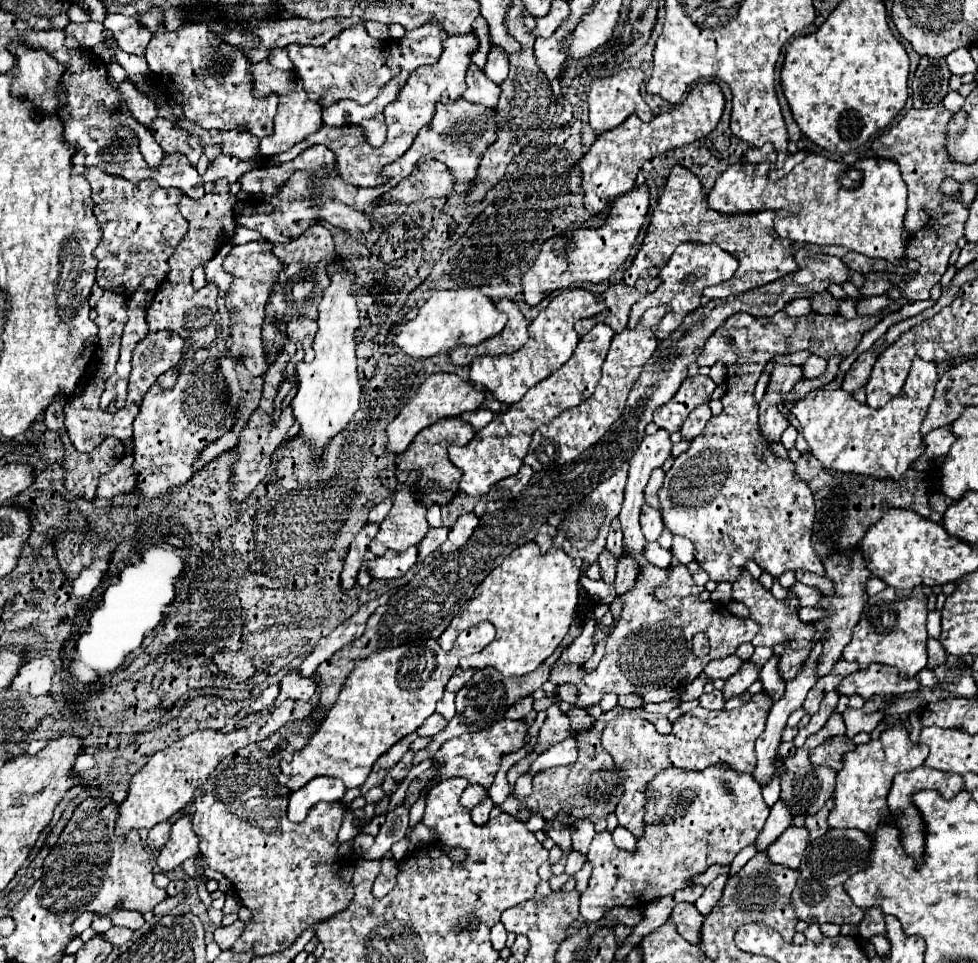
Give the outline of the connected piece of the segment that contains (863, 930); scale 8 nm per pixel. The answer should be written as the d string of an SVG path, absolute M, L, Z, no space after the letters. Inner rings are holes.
M870 907L864 911L864 919L858 925L858 933L864 939L870 939L874 935L884 935L886 927L884 927L884 913L880 907Z

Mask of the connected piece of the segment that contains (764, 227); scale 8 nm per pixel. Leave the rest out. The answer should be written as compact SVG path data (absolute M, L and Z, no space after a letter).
M674 165L666 179L664 195L660 197L656 209L652 211L650 225L638 255L634 257L632 265L624 271L624 283L634 285L640 277L654 279L662 271L662 267L672 257L674 249L680 243L696 241L696 243L716 243L720 249L728 251L732 257L738 259L738 273L722 283L704 289L708 299L726 299L728 295L738 295L766 283L772 283L788 273L794 273L798 265L794 263L794 247L790 239L778 237L774 231L776 211L762 211L762 213L744 213L744 215L722 215L708 207L704 201L704 191L694 173L690 173L682 165Z

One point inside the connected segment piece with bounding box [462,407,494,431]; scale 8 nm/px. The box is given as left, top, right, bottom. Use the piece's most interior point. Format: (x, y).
(480, 418)

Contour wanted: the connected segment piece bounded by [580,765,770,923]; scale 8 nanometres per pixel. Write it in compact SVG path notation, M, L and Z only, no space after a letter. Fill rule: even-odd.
M726 765L708 767L704 771L686 771L686 769L668 769L656 775L648 785L648 803L646 803L646 833L638 841L638 853L620 851L614 847L612 835L598 833L590 845L588 861L594 865L588 889L580 899L580 913L584 921L596 923L612 907L634 907L644 909L652 899L672 895L678 889L684 889L690 883L692 875L704 873L712 863L730 865L732 859L748 845L752 845L762 831L770 807L762 799L762 789L752 775L742 775L732 771Z

